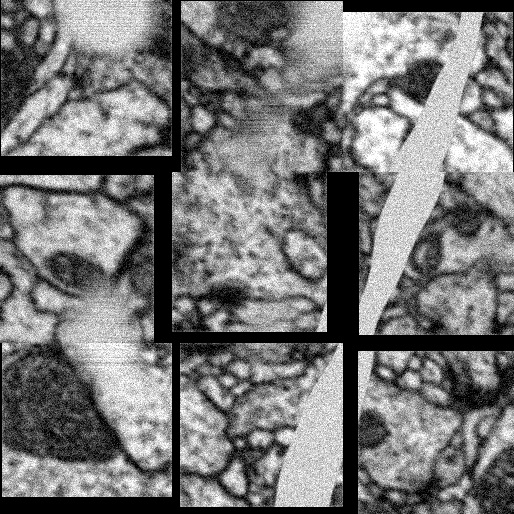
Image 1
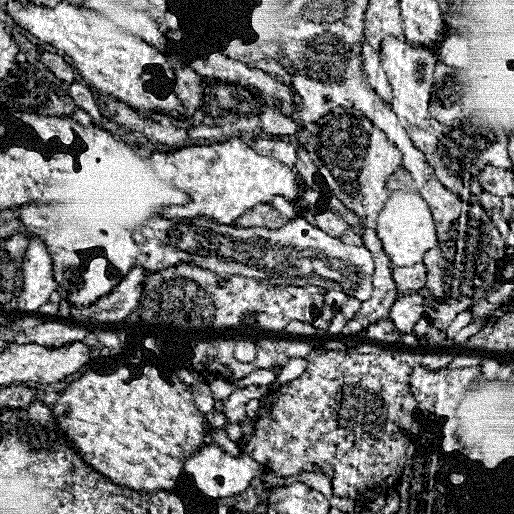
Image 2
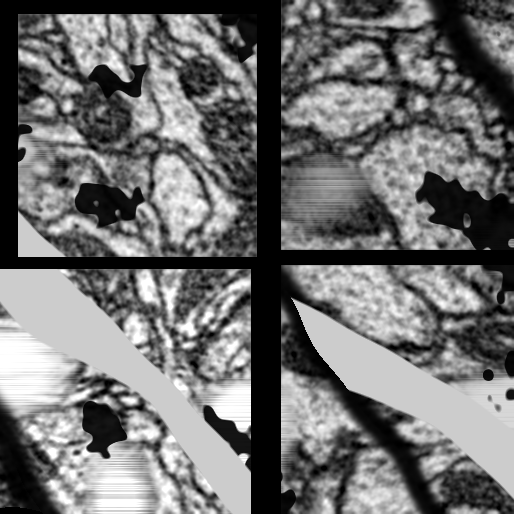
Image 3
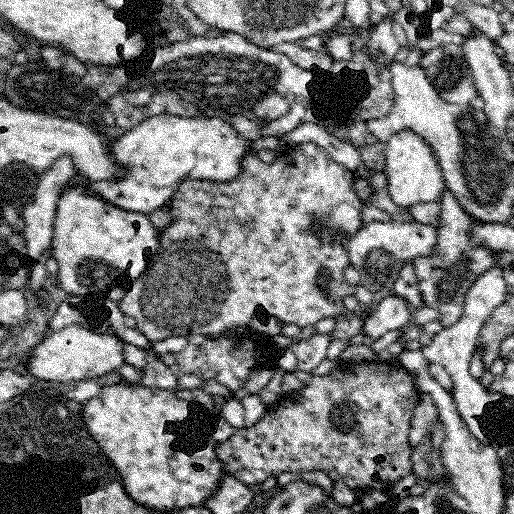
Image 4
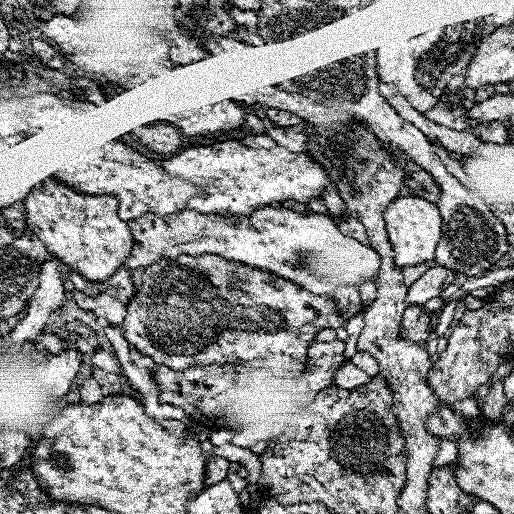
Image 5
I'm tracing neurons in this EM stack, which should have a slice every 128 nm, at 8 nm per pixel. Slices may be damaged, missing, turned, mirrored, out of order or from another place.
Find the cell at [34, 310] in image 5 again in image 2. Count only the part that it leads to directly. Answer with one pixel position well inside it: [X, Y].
[39, 286]

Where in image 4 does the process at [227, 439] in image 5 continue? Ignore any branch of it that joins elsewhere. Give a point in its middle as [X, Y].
[234, 411]

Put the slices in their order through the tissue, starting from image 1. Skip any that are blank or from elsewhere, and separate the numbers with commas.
1, 4, 3, 2, 5

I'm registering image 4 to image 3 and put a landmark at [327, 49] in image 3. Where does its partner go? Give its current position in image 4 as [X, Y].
[58, 313]

